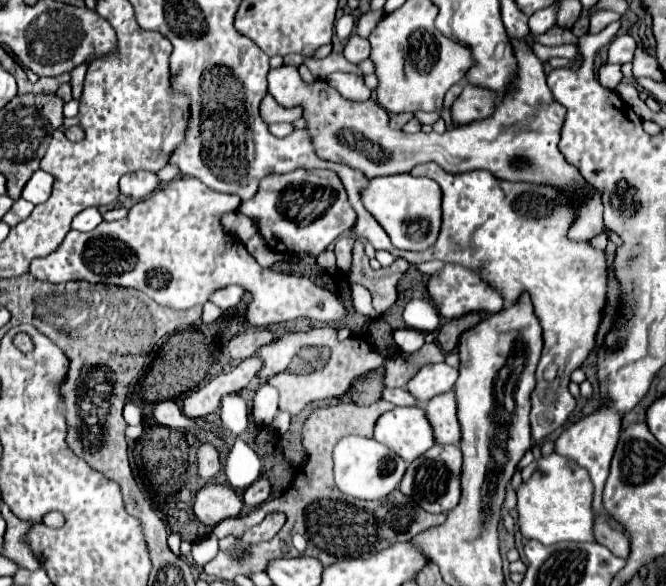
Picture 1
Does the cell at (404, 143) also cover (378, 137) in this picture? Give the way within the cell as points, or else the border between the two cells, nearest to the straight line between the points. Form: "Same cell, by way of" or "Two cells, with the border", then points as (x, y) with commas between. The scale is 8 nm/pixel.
Same cell, by way of (388, 136)

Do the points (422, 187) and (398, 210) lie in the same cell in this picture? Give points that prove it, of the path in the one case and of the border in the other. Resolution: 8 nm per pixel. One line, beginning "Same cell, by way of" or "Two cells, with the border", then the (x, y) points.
Same cell, by way of (403, 203)

